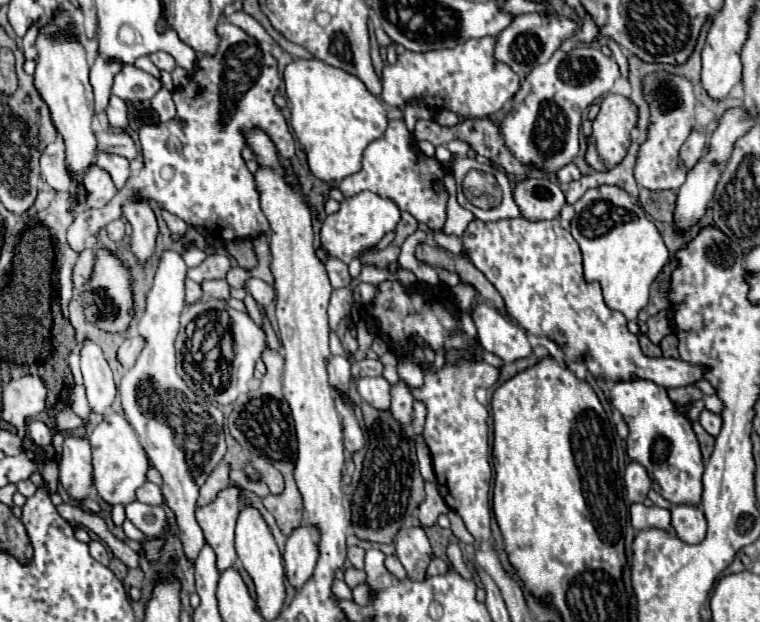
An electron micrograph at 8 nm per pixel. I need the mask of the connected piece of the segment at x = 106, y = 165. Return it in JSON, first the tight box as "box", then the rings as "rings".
{"box":[96,153,130,189],"rings":[[[100,153],[100,155],[96,157],[96,165],[102,167],[104,171],[108,171],[108,175],[114,179],[116,189],[122,189],[124,183],[128,181],[128,177],[130,177],[130,169],[128,169],[128,159],[126,159],[126,157]]]}

